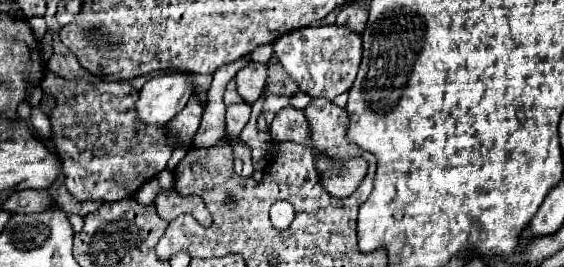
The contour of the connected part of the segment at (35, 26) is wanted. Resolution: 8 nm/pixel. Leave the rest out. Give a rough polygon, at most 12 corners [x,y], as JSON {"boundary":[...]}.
{"boundary":[[37,16],[28,19],[30,28],[38,40],[48,30],[44,18]]}

